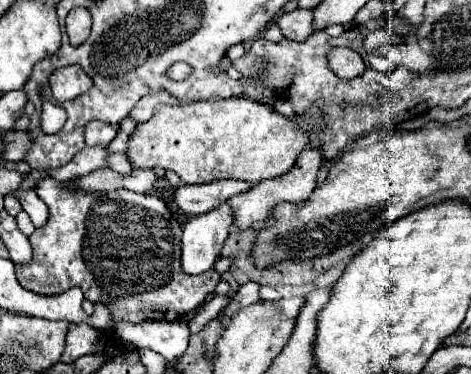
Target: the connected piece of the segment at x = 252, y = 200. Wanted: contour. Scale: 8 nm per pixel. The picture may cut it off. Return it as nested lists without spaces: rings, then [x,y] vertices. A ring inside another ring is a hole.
[[[320,147],[304,149],[300,153],[296,165],[286,175],[270,179],[270,181],[260,181],[258,185],[248,189],[246,193],[234,195],[230,199],[230,205],[234,209],[234,223],[238,225],[238,229],[248,229],[256,219],[268,219],[272,207],[276,203],[280,203],[280,201],[288,201],[288,203],[302,203],[302,201],[306,201],[312,195],[314,187],[316,187],[316,175],[318,175],[318,171],[322,169],[324,163],[326,163],[326,157],[324,157],[324,151]]]

